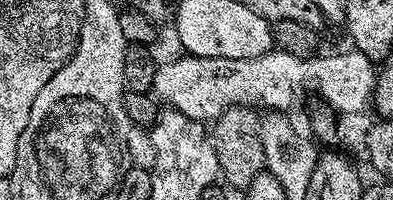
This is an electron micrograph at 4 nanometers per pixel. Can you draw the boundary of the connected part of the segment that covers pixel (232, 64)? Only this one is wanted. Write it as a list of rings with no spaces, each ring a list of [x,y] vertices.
[[[277,49],[246,60],[180,55],[179,59],[157,64],[152,91],[163,99],[167,108],[199,121],[215,121],[233,106],[290,113],[308,91],[315,91],[331,107],[331,112],[358,115],[371,106],[374,97],[375,60],[353,49],[338,51],[335,55],[322,53],[311,59],[294,57]]]

